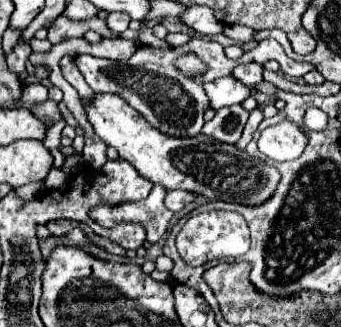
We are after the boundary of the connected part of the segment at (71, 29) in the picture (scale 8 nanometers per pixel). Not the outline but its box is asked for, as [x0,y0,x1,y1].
[49,16,95,44]

